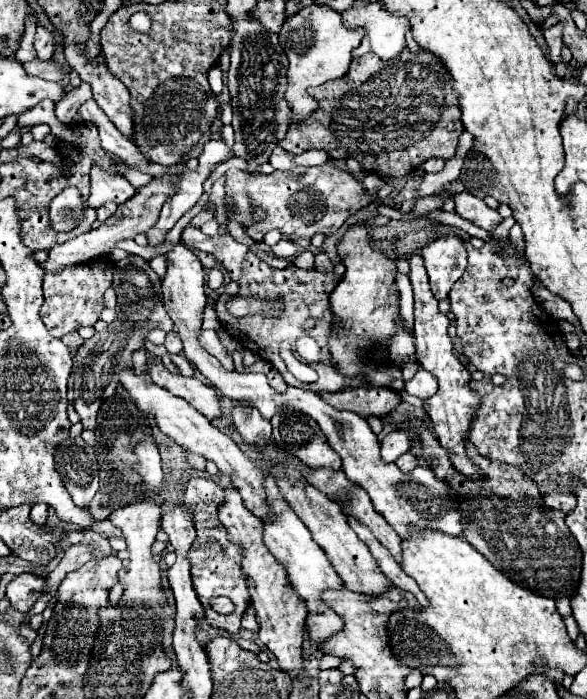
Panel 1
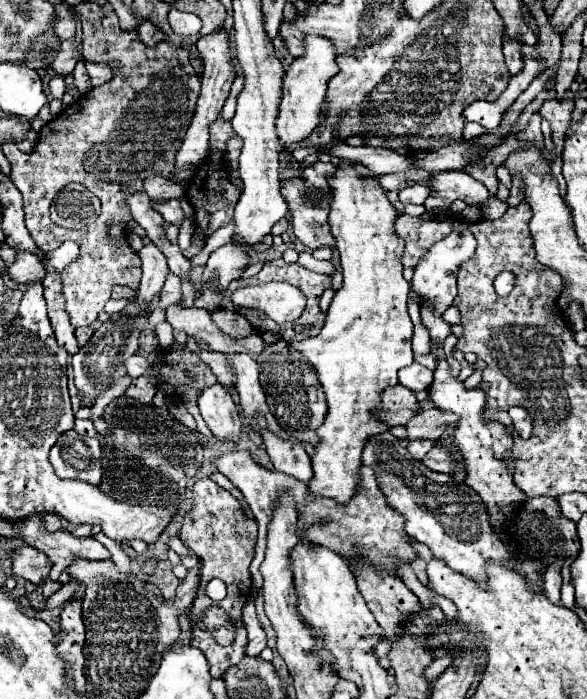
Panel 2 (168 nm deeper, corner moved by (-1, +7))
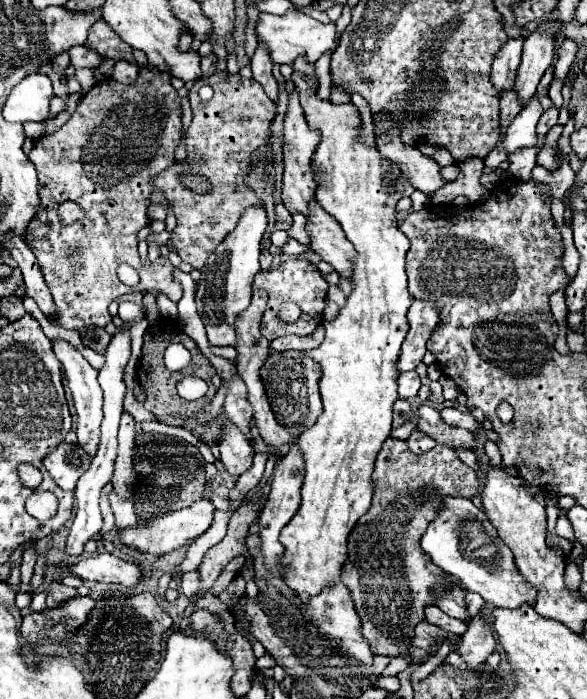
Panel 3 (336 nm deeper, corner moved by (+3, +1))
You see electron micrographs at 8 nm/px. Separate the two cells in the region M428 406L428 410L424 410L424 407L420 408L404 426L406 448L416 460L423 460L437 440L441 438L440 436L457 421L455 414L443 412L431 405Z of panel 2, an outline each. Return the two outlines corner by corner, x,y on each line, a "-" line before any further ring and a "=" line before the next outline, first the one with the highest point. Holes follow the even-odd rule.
428,405
428,410
424,410
424,407
420,408
414,417
405,423
406,440
412,442
412,440
433,440
437,443
440,436
447,430
451,424
455,424
457,417
455,414
443,412
436,407
=
412,440
407,442
406,448
412,458
423,460
424,456
430,452
430,449
435,445
433,440

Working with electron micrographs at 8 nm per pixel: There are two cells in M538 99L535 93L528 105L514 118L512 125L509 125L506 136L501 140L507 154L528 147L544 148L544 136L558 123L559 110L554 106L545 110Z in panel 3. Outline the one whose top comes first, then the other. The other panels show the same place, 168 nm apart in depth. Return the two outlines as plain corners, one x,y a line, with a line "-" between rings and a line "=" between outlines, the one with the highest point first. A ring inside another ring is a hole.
535,93
528,101
528,105
514,118
512,125
509,125
506,136
501,140
501,145
507,154
511,155
528,147
544,148
545,139
536,133
538,120
545,112
538,99
538,94
=
552,106
548,110
546,109
544,114
540,120
538,120
538,124
536,125
536,133
538,133
539,137
546,136
547,132
556,126
558,123
558,115
559,110
556,107

